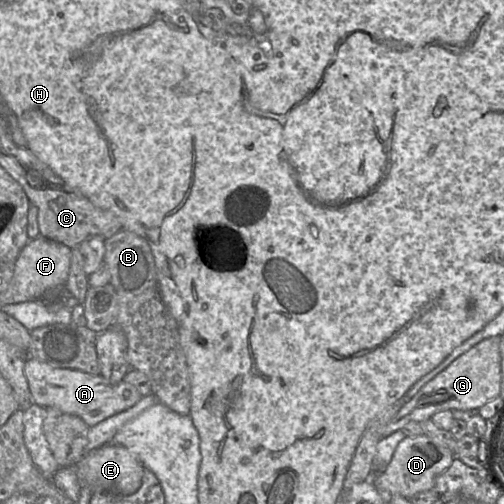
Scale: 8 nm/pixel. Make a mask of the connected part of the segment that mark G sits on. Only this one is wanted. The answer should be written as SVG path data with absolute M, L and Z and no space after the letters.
M500 337L485 339L456 358L446 369L426 383L383 428L382 437L401 430L411 421L423 422L445 410L474 410L496 399L501 390Z

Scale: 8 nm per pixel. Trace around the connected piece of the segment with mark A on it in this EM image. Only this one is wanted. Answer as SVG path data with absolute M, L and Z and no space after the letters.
M27 358L24 374L30 391L30 404L79 416L89 426L133 407L143 397L133 384L124 381L110 383L99 373L54 367L35 358Z

